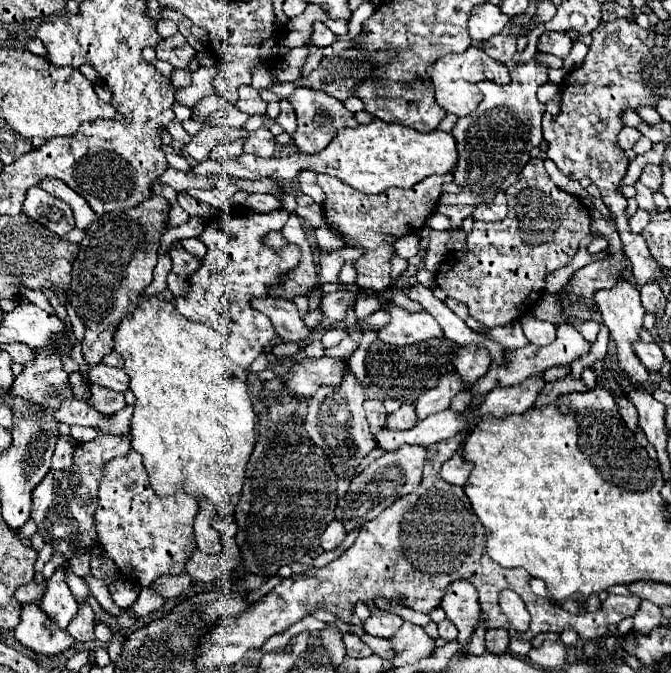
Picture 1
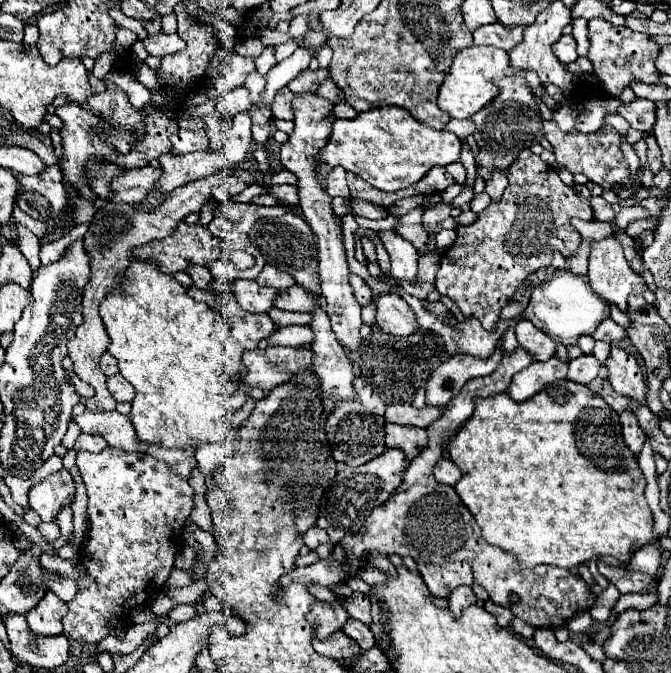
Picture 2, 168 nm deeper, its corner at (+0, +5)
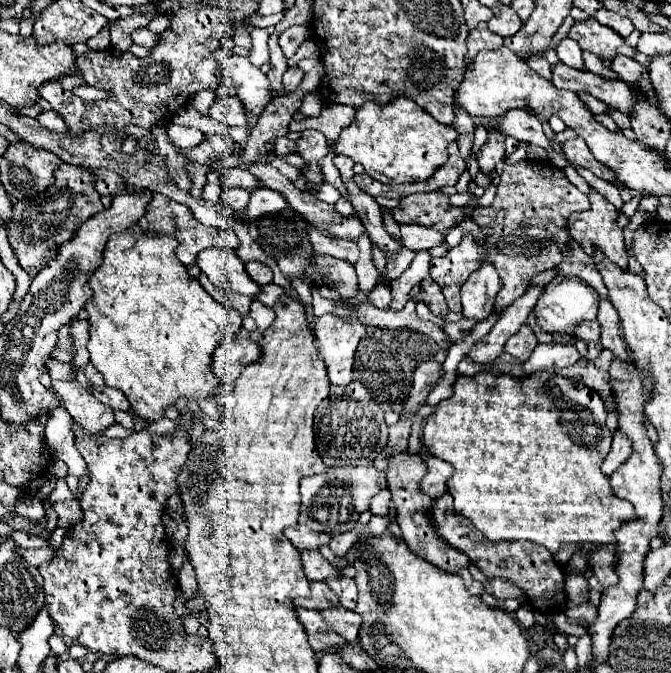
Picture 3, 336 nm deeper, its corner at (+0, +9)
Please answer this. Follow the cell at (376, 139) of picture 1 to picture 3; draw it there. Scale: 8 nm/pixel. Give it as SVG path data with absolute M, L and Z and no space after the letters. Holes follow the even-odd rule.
M395 98L387 104L371 100L357 108L353 122L343 128L335 142L335 152L361 164L369 176L383 184L423 182L447 162L447 144L455 138L457 130L453 126L439 124L411 98Z

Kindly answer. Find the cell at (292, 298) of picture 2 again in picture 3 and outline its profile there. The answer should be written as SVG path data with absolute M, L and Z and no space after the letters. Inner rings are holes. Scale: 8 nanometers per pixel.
M265 284L265 286L261 286L261 294L257 296L257 300L259 300L261 304L265 304L265 306L273 306L275 300L279 300L279 298L285 296L285 294L287 294L285 288L275 286L275 284Z

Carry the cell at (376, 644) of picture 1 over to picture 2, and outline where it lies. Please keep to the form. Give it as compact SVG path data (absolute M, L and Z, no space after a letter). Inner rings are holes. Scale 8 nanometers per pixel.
M349 618L349 620L345 622L343 632L345 632L347 636L351 636L351 638L361 646L361 650L369 650L369 648L375 646L375 638L373 638L369 626L365 626L365 624L361 624L361 622L353 620L353 618Z

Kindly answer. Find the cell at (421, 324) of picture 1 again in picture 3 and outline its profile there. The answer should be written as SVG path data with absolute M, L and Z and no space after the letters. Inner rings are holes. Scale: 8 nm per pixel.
M375 284L375 288L367 294L367 300L377 308L387 308L391 302L391 290L387 284Z

